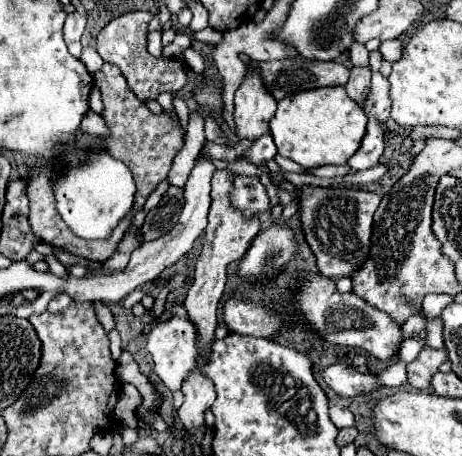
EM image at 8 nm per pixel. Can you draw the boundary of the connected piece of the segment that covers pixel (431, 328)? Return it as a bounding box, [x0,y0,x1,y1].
[427,319,443,349]

